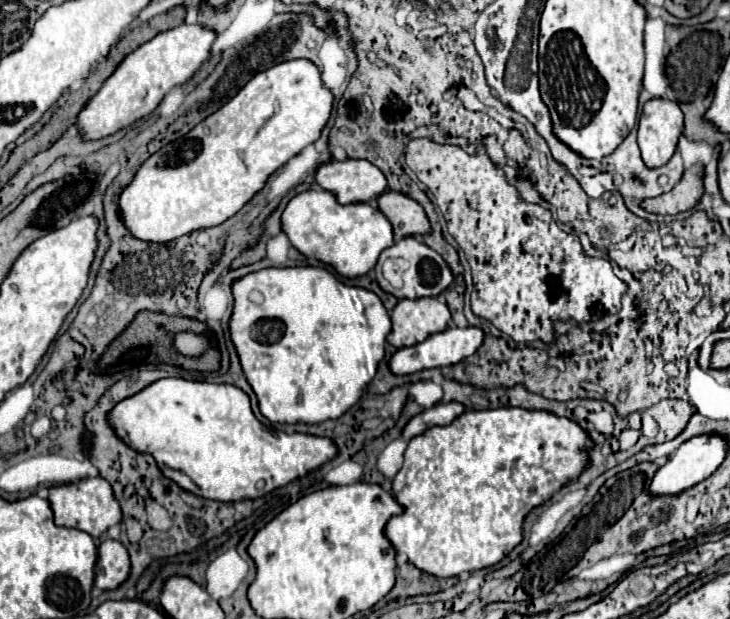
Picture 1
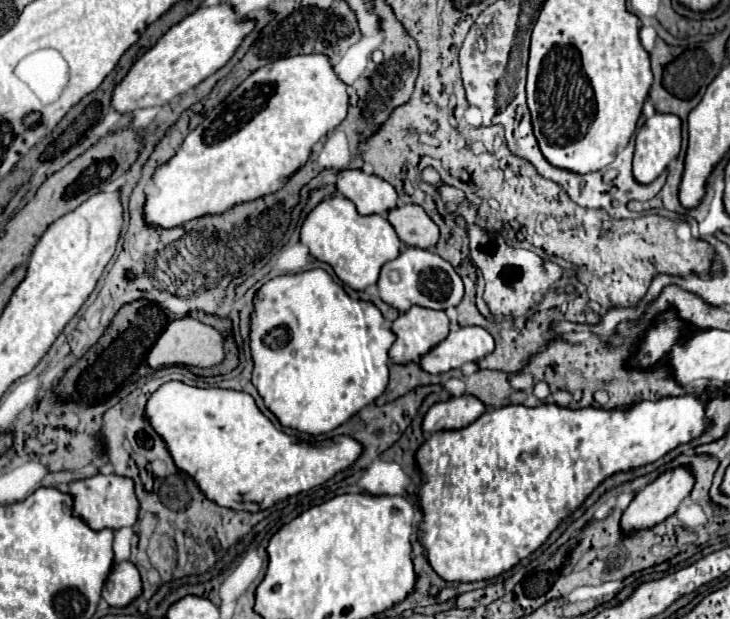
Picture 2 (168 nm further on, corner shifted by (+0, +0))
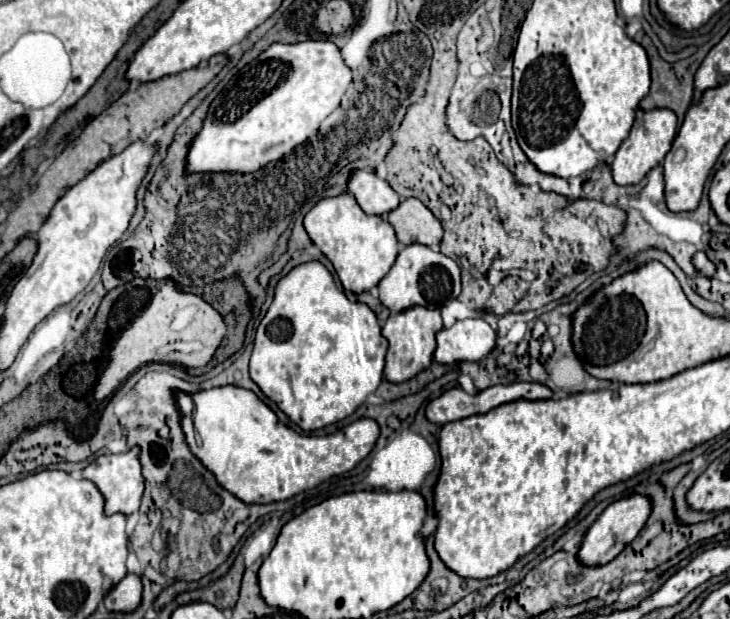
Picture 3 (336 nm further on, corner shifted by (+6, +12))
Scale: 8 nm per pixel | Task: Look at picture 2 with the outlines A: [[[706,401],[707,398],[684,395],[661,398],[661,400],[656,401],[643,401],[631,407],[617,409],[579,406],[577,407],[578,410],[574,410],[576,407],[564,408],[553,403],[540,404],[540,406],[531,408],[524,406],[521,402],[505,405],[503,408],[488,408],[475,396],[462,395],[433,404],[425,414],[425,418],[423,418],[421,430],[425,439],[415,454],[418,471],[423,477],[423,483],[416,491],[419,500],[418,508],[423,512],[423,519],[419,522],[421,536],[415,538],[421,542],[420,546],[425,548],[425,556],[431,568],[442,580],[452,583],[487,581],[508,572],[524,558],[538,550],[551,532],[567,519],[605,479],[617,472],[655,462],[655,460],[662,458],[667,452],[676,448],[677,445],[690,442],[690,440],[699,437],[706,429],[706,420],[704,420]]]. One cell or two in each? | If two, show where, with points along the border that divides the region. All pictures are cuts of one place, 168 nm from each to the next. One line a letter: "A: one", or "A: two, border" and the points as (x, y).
A: two, border (488, 409), (485, 409), (473, 421), (463, 427), (440, 429), (425, 438)

